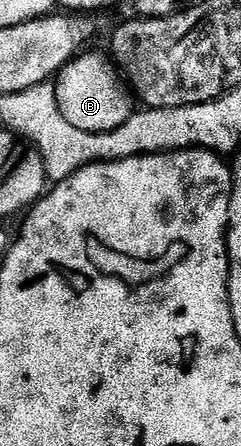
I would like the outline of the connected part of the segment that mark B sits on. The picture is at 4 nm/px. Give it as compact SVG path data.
M84 52L77 55L58 72L54 83L55 98L62 116L83 132L100 136L111 134L118 126L124 125L134 111L131 89L105 53L102 55Z

